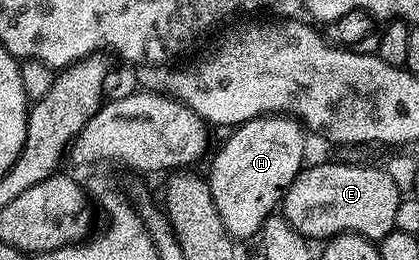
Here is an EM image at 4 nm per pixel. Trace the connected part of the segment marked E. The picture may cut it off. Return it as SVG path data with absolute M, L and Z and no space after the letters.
M340 161L311 165L301 169L284 191L282 212L294 231L309 239L331 239L338 233L357 233L373 243L379 243L394 232L394 215L398 215L402 192L387 168L343 165Z

